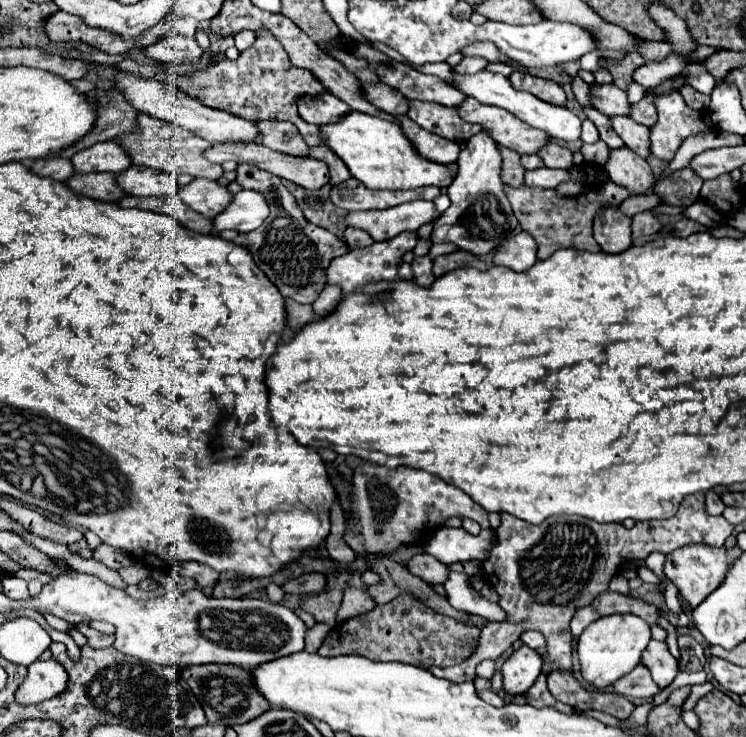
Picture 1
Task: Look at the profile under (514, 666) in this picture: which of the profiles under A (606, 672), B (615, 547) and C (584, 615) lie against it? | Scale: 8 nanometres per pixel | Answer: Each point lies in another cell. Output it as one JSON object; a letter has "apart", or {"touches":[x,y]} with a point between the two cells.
{"A":"apart","B":{"touches":[543,662]},"C":"apart"}

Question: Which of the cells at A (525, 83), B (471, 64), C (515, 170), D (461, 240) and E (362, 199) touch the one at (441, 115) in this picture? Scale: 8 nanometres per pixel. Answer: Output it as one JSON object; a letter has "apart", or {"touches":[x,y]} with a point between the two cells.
{"A":"apart","B":"apart","C":"apart","D":{"touches":[472,136]},"E":"apart"}

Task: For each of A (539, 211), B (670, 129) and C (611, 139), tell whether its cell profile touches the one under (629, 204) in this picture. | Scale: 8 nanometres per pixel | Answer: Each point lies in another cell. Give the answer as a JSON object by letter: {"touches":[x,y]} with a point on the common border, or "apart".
{"A":{"touches":[626,198]},"B":"apart","C":"apart"}

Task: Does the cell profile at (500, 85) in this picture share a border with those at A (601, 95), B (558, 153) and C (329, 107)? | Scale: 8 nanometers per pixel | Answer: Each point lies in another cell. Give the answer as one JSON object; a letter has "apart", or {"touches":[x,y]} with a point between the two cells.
{"A":"apart","B":{"touches":[555,141]},"C":"apart"}

